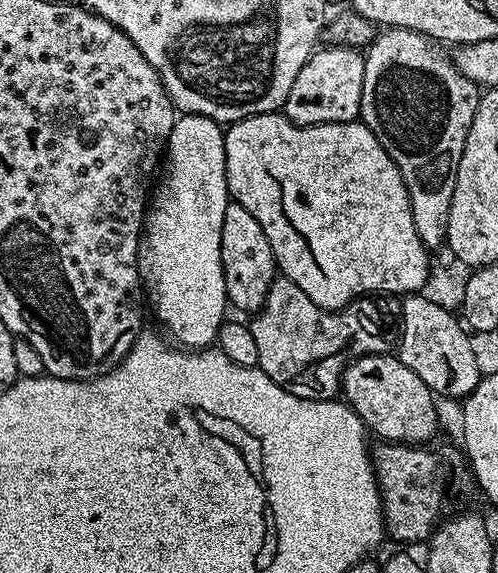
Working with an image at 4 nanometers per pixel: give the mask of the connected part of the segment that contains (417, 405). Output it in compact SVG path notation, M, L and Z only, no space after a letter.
M366 355L356 358L346 368L345 375L341 379L344 400L353 410L361 416L361 421L365 424L366 430L378 433L378 438L389 443L400 443L402 445L412 445L414 447L424 446L425 441L429 441L437 433L437 405L435 394L429 389L423 380L401 362L400 356L385 357L386 355Z

